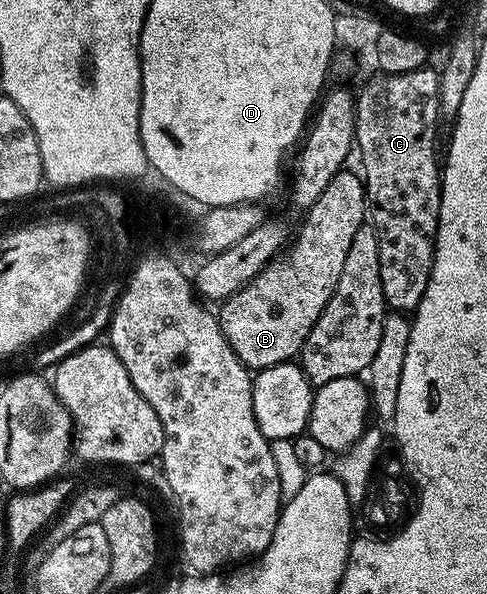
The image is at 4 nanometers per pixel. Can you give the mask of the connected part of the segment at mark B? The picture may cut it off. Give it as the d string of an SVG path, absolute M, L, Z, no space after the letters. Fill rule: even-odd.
M347 172L333 175L329 187L321 191L321 199L305 210L307 218L299 234L296 237L294 234L293 244L286 250L287 257L285 253L270 261L248 285L218 306L219 326L229 347L252 371L298 358L313 323L325 311L337 279L341 279L353 235L357 235L369 213L364 178L358 172Z

